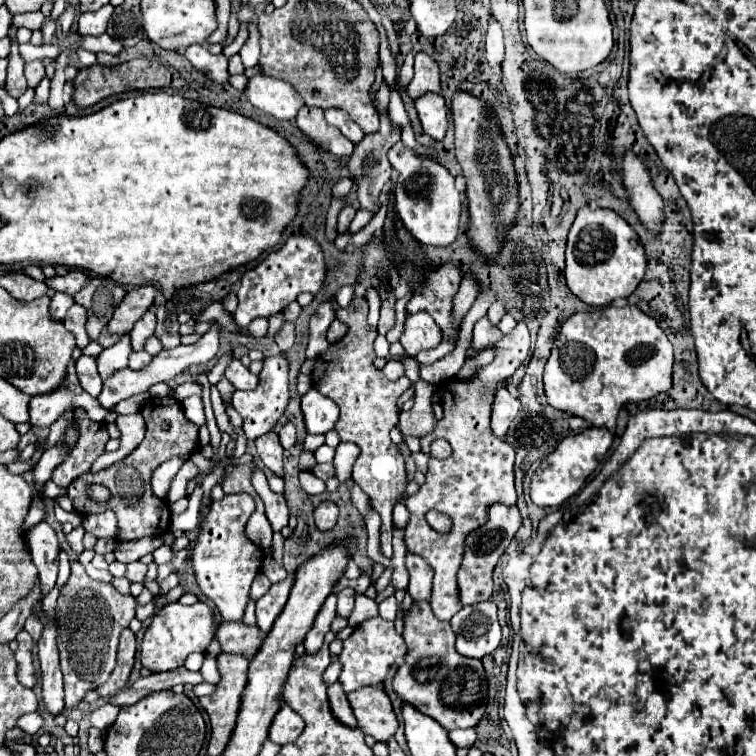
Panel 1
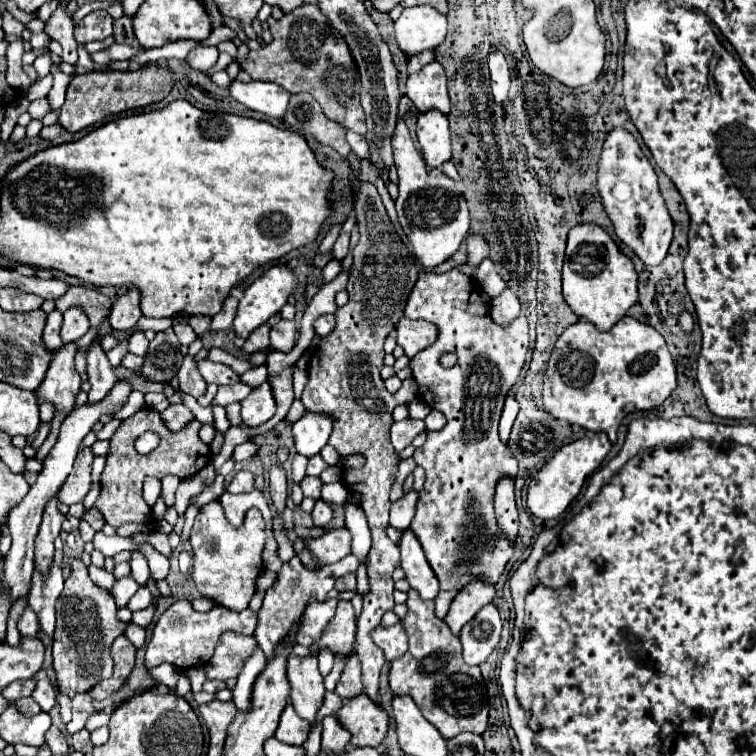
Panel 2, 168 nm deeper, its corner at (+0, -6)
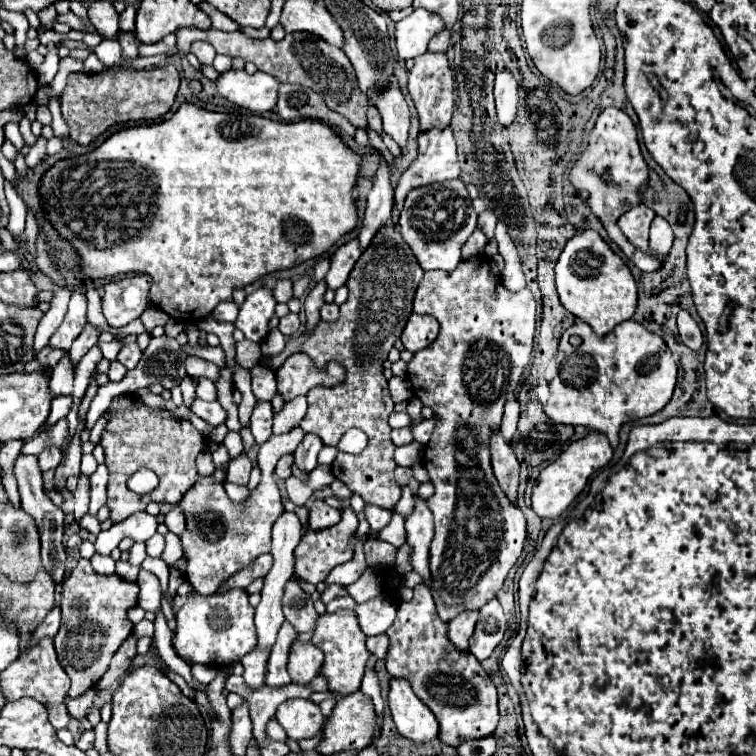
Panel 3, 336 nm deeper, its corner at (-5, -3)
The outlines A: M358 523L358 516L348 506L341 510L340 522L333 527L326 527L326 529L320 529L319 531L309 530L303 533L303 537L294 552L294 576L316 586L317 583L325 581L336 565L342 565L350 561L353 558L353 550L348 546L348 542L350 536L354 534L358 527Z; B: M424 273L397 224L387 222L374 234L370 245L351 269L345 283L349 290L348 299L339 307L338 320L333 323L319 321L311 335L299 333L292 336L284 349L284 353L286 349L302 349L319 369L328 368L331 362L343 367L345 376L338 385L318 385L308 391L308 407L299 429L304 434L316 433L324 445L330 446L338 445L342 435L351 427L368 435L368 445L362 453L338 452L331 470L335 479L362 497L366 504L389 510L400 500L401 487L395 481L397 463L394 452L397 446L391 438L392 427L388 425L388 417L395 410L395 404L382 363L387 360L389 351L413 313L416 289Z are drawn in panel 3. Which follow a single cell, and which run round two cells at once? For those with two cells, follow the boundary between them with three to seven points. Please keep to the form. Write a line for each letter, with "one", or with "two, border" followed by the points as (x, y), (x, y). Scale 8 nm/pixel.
A: one
B: one

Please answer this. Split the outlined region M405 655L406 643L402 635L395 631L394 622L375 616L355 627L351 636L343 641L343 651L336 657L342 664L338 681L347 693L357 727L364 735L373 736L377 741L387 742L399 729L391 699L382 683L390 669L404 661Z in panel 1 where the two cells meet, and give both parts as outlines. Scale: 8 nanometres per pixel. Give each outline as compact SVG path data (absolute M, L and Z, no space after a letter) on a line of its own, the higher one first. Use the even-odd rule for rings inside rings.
M375 616L361 622L349 638L343 641L343 651L336 657L342 664L338 681L346 692L353 692L365 686L382 685L390 669L401 664L407 655L404 638L395 631L394 622Z
M382 685L365 686L347 693L349 705L364 735L387 742L399 729L391 699Z

